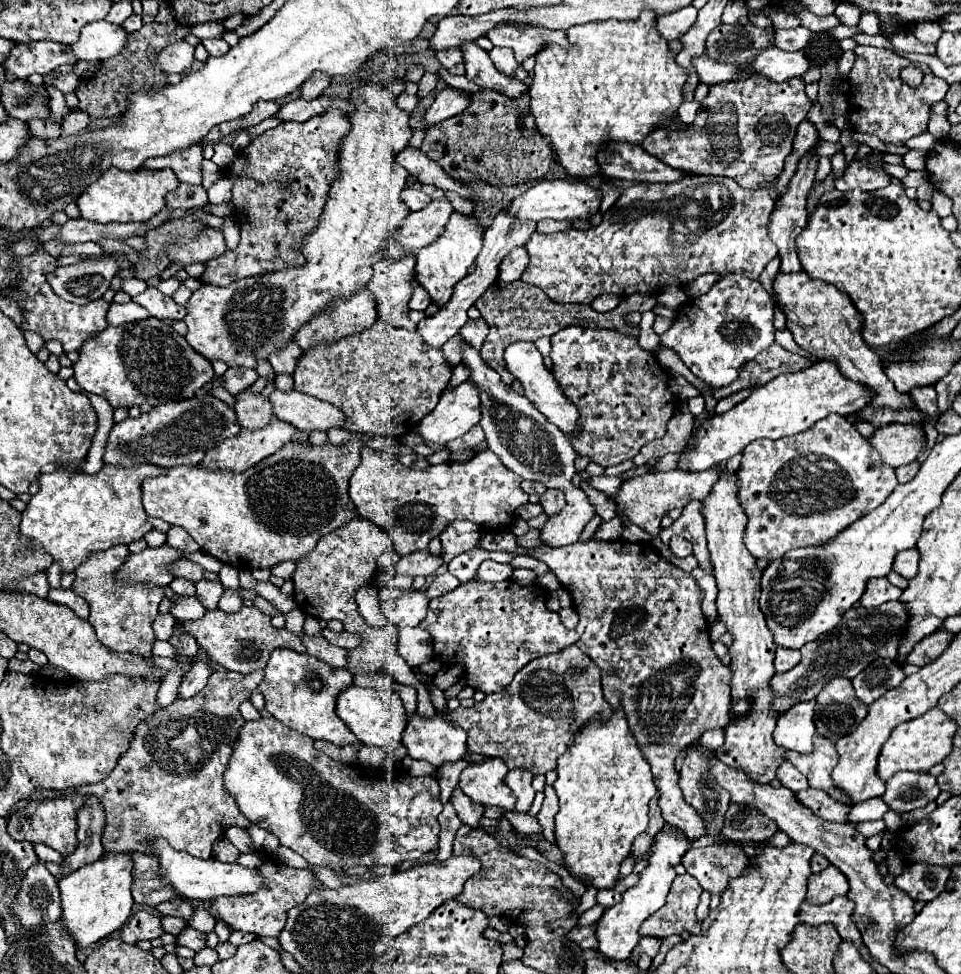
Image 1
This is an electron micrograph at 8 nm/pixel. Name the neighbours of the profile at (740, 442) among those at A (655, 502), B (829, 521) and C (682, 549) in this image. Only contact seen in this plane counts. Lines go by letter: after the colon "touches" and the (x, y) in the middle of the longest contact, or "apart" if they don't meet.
A: touches (697, 471)
B: touches (793, 434)
C: apart

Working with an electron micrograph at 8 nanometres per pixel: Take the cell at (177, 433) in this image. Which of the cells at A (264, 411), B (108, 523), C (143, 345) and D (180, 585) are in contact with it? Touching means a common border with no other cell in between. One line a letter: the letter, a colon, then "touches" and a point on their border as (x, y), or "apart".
A: touches (236, 418)
B: touches (137, 464)
C: touches (173, 402)
D: apart

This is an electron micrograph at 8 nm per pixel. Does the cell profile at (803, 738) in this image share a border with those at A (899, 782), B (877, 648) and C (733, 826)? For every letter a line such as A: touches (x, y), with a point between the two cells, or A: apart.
A: apart
B: touches (795, 704)
C: apart

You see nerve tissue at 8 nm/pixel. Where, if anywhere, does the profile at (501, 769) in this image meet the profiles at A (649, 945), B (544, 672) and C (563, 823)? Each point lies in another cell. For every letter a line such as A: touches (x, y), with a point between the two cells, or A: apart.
A: apart
B: touches (504, 761)
C: apart

